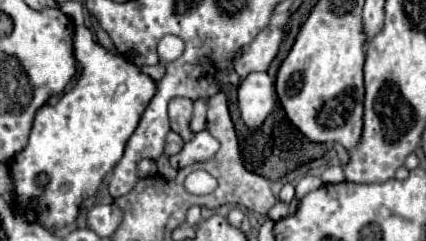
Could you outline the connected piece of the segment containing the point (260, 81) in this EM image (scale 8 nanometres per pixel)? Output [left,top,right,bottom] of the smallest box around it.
[239,72,275,128]

